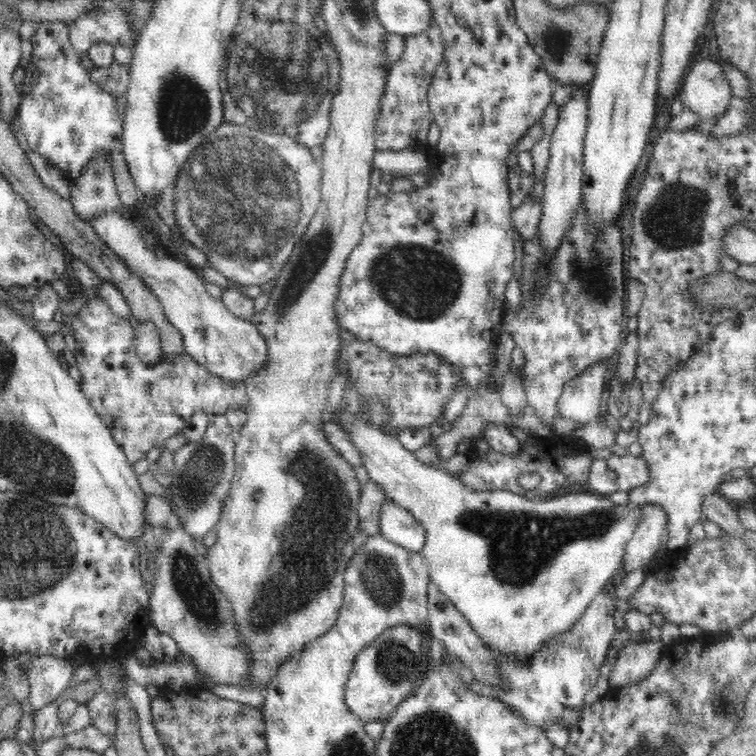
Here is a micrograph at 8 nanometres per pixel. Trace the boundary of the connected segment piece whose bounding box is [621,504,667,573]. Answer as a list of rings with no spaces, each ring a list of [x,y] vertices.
[[[646,504],[642,508],[642,520],[638,522],[633,537],[625,548],[622,570],[628,573],[642,569],[643,564],[662,550],[660,538],[665,533],[666,523],[667,516],[661,506]]]

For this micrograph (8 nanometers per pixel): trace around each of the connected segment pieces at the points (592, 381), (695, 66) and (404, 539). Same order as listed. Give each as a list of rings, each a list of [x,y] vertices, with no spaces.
[[[602,360],[586,368],[582,375],[568,381],[558,400],[558,416],[576,420],[581,425],[598,420],[606,374],[608,374],[608,362]]]
[[[717,56],[694,61],[677,92],[684,108],[690,108],[704,121],[722,117],[733,98],[732,87],[720,67],[721,63],[724,62]]]
[[[388,500],[380,508],[380,533],[388,540],[418,553],[426,542],[422,523],[406,512],[405,508]]]

